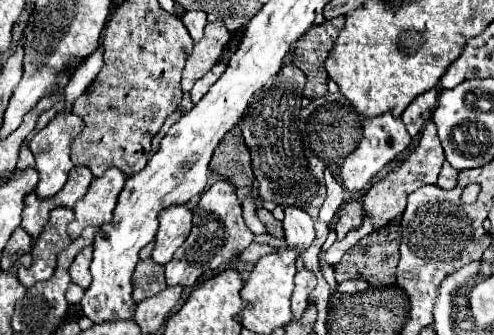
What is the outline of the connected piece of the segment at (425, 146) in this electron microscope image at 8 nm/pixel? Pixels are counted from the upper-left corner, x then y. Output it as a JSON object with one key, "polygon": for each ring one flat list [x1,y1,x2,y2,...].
{"polygon":[[427,122,427,126,423,128,421,132,421,140,417,144,417,148,411,152,411,156,407,160,403,160,395,170,391,170,389,174,385,174,379,182,375,182,369,192,363,196,363,206,365,206,365,216,363,216,363,222,359,228,353,228,349,230,349,234,343,238,343,240,337,240,327,252,321,252,319,254,319,262,321,264,329,264,329,266,335,266,343,254,353,248,361,238,365,238,367,234,371,234,373,230,379,230,383,228,385,224,389,224,395,216,403,214,405,210,405,202,407,202,407,196,419,188,423,188,425,184,435,184,437,182,437,174,441,170,445,162,445,156,443,156,443,148,441,148,441,142,437,138,437,132,435,132,435,126,433,122]]}

